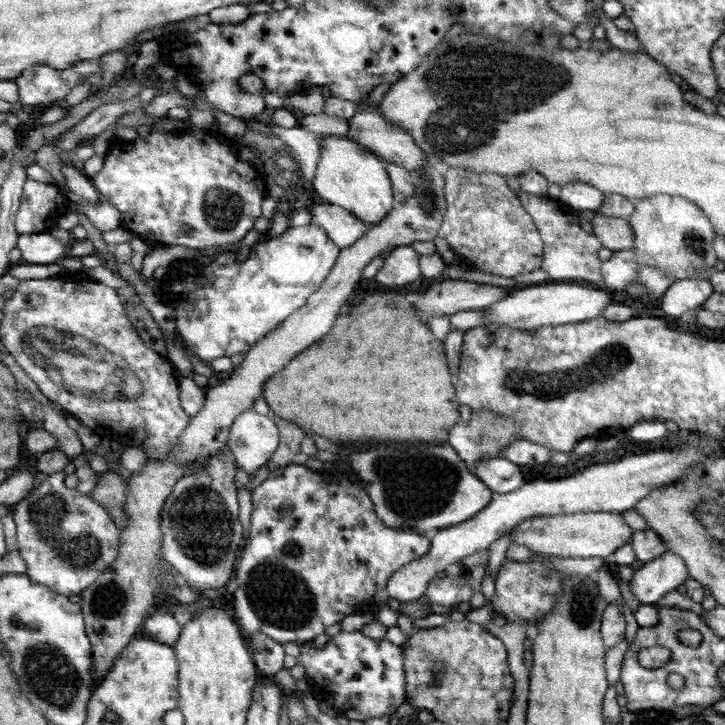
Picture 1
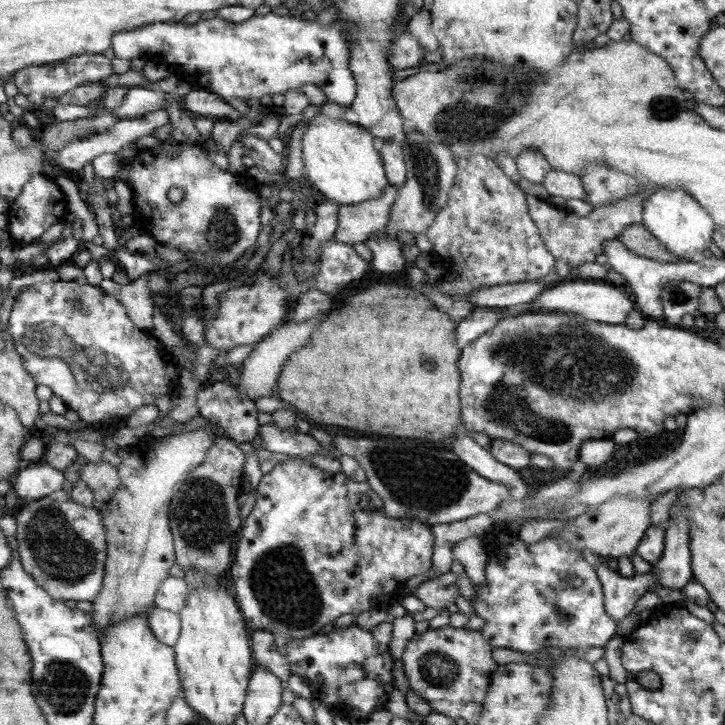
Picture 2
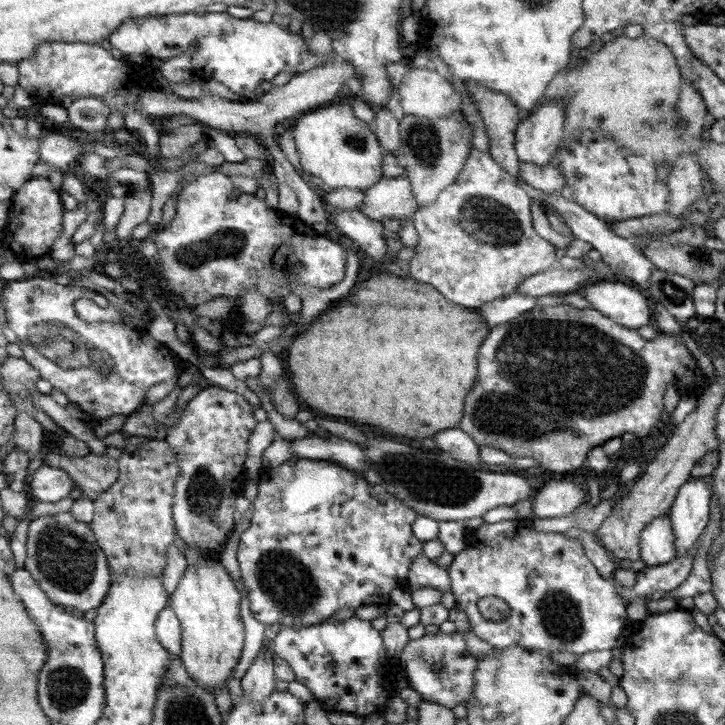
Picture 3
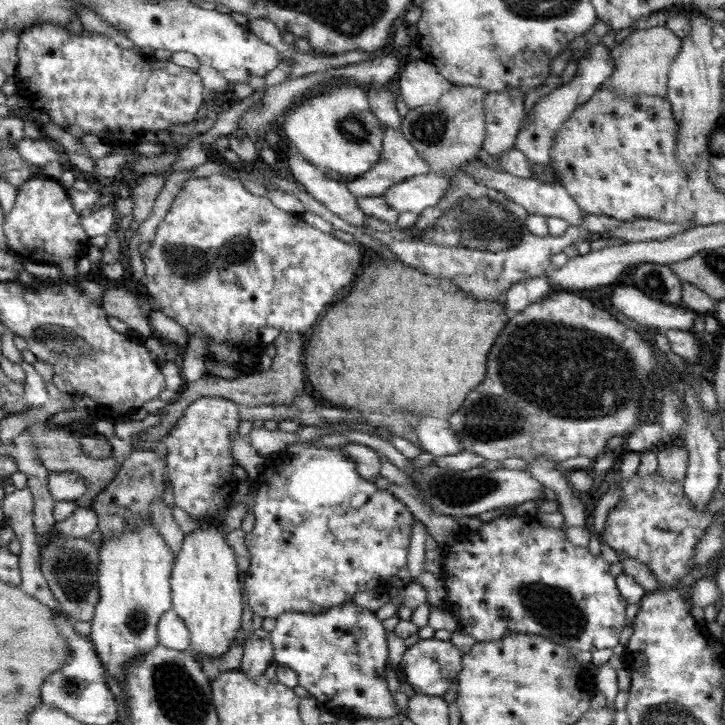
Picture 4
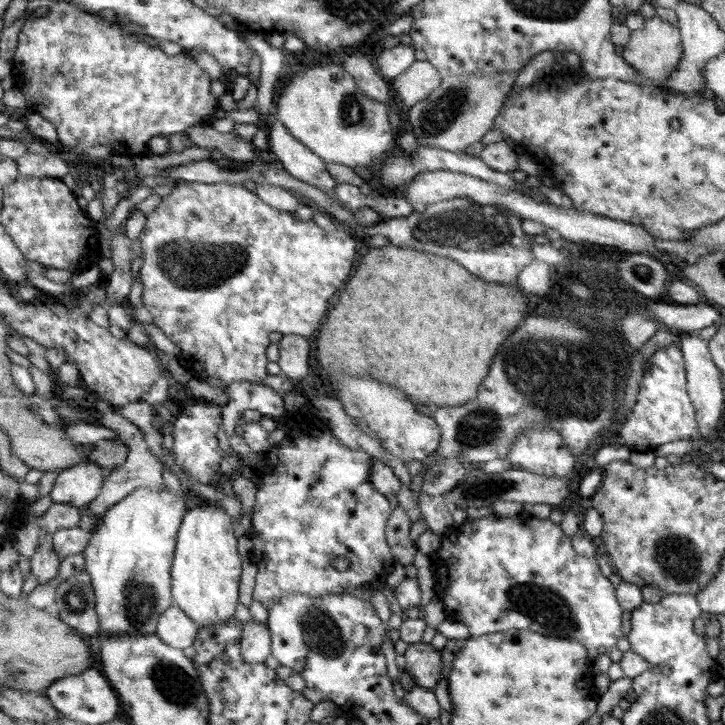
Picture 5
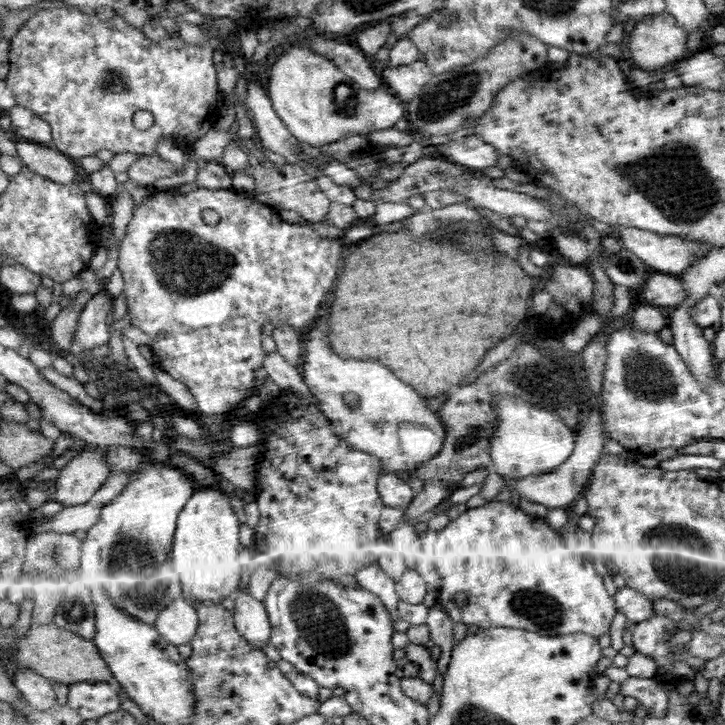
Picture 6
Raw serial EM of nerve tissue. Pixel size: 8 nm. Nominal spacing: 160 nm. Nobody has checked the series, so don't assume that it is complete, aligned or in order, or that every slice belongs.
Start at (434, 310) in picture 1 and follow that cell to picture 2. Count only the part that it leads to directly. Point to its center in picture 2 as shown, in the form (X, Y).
(506, 296)

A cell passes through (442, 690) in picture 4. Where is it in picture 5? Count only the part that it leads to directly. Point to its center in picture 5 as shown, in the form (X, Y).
(425, 662)

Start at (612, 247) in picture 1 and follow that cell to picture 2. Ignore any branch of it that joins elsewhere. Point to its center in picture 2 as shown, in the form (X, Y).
(636, 239)

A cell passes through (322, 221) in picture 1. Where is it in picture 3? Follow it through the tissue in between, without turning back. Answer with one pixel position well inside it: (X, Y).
(393, 199)

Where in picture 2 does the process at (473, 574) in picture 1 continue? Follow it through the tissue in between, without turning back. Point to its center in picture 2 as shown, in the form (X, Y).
(438, 594)

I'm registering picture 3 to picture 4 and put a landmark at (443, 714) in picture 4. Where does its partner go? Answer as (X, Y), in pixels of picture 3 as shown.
(443, 714)

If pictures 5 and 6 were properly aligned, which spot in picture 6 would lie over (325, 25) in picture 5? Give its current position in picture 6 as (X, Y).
(321, 25)

